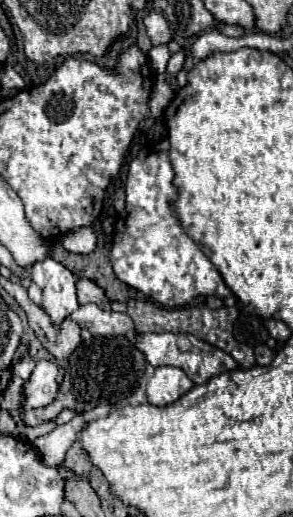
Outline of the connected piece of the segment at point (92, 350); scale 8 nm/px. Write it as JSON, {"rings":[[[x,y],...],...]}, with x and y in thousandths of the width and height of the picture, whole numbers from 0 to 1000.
{"rings":[[[324,650],[297,662],[276,662],[270,673],[242,685],[195,770],[154,789],[106,793],[106,801],[85,797],[78,816],[92,824],[126,824],[140,816],[188,812],[215,789],[242,789],[256,797],[304,797],[352,778],[379,778],[379,781],[413,778],[474,750],[481,731],[495,727],[495,716],[502,716],[502,700],[488,681],[468,677],[433,650],[379,650],[379,654]]]}

